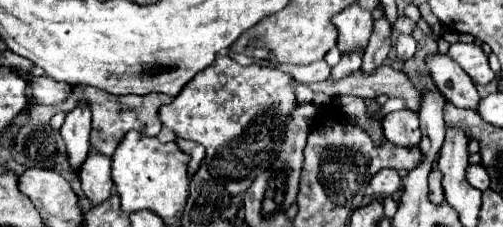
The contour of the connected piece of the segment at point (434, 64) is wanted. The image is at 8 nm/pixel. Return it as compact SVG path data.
M432 54L426 56L428 74L434 78L438 90L458 108L476 110L480 102L480 94L472 78L446 54Z

